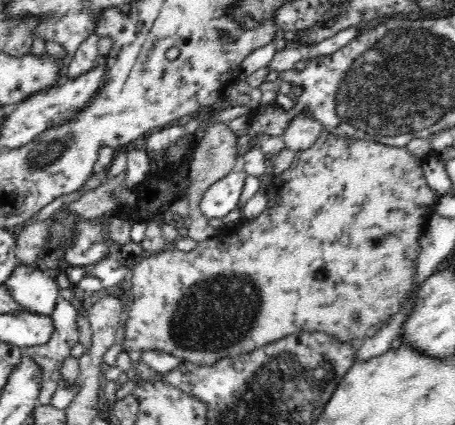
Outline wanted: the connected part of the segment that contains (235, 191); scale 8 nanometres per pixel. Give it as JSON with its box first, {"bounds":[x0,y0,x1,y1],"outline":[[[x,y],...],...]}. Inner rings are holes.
{"bounds":[200,171,248,220],"outline":[[[230,171],[225,177],[216,181],[200,201],[200,209],[209,220],[223,219],[233,209],[237,209],[248,175],[245,171]]]}

